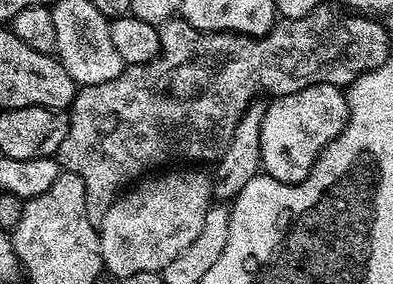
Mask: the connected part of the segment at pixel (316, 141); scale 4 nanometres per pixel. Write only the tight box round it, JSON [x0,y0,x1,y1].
[260,84,348,184]

